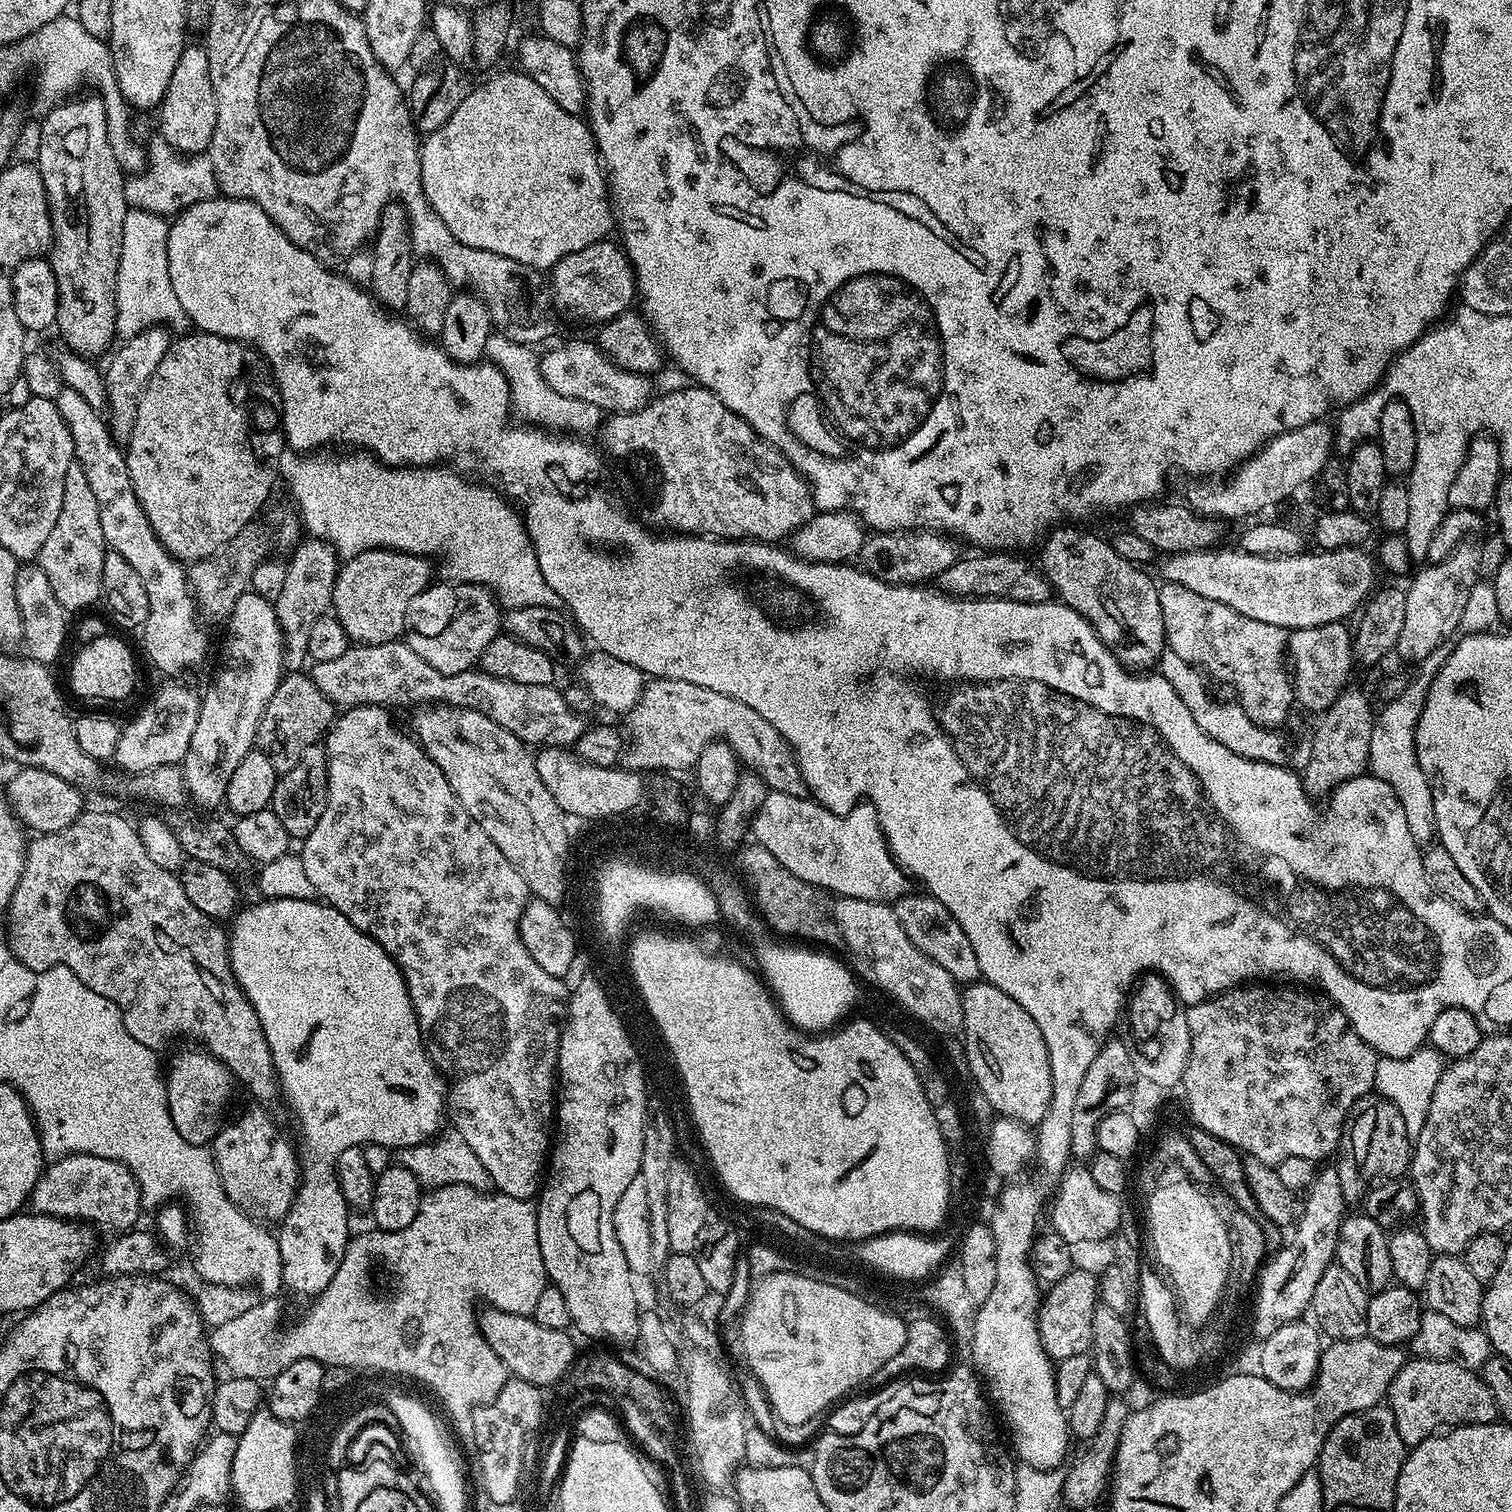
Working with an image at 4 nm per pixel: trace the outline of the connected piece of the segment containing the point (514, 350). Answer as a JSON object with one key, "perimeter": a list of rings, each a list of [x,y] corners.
{"perimeter":[[[494,334],[486,338],[484,360],[503,372],[508,383],[508,398],[513,413],[521,416],[521,421],[545,430],[563,430],[568,434],[584,434],[587,428],[595,429],[601,423],[602,413],[591,402],[582,402],[582,398],[566,398],[552,390],[546,384],[546,378],[540,373],[540,361],[537,353],[527,344],[519,344],[505,336]]]}

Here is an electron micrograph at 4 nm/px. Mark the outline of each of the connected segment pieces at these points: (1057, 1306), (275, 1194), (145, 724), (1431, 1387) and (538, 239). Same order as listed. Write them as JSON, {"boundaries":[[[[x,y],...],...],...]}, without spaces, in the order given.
{"boundaries":[[[[1080,1266],[1073,1267],[1066,1278],[1047,1289],[1048,1297],[1041,1299],[1036,1313],[1036,1325],[1046,1354],[1053,1361],[1074,1358],[1074,1354],[1088,1352],[1092,1346],[1092,1323],[1098,1307],[1098,1276]]],[[[260,1106],[252,1107],[256,1108],[242,1113],[233,1124],[225,1123],[217,1131],[210,1151],[216,1159],[218,1174],[230,1202],[234,1202],[241,1212],[248,1213],[257,1222],[279,1222],[291,1210],[296,1190],[300,1187],[302,1160],[297,1149],[296,1152],[292,1149],[291,1142],[264,1113],[267,1111]]],[[[180,682],[168,683],[172,684],[158,685],[156,693],[137,710],[136,717],[120,729],[114,760],[125,773],[180,764],[184,759],[190,738],[194,738],[194,726],[198,726],[201,697],[197,693],[195,696],[186,685],[176,684]]],[[[1405,1359],[1402,1370],[1394,1374],[1394,1382],[1390,1382],[1386,1397],[1387,1407],[1392,1409],[1398,1434],[1402,1434],[1405,1446],[1415,1446],[1431,1436],[1463,1428],[1466,1424],[1497,1423],[1498,1409],[1494,1394],[1490,1386],[1486,1386],[1483,1375],[1454,1362],[1419,1359]]],[[[513,70],[513,72],[500,72],[497,76],[489,78],[485,84],[480,84],[472,93],[470,91],[463,97],[460,104],[447,118],[440,129],[427,133],[420,145],[420,169],[422,170],[422,190],[438,218],[446,222],[446,230],[471,248],[478,250],[490,250],[490,254],[502,254],[502,258],[514,258],[514,262],[522,262],[528,268],[537,270],[550,270],[566,254],[572,254],[574,250],[586,250],[594,242],[605,239],[608,231],[614,228],[614,213],[608,195],[608,182],[606,169],[601,161],[600,154],[596,150],[596,139],[592,137],[592,130],[577,113],[562,110],[534,78],[530,78],[525,72]]]]}

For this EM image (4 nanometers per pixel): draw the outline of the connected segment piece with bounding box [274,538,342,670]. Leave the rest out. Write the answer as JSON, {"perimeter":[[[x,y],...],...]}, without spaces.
{"perimeter":[[[315,538],[301,539],[291,549],[291,552],[292,557],[287,557],[286,560],[288,566],[286,582],[282,594],[278,594],[274,603],[280,629],[284,632],[287,667],[292,670],[300,670],[305,667],[303,664],[306,664],[308,660],[306,641],[310,638],[310,626],[332,607],[334,582],[336,575],[340,573],[342,560],[330,544],[327,544],[325,540]]]}

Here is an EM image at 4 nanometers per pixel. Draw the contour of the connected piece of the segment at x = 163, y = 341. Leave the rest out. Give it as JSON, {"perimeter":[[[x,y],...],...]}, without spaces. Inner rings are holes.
{"perimeter":[[[156,325],[125,339],[122,342],[124,344],[113,351],[115,354],[111,358],[108,368],[105,367],[104,370],[104,385],[107,387],[108,424],[117,444],[125,445],[130,434],[133,433],[137,402],[140,400],[141,392],[145,389],[146,382],[153,376],[158,364],[162,362],[162,358],[165,357],[171,341],[171,331],[163,325]]]}

